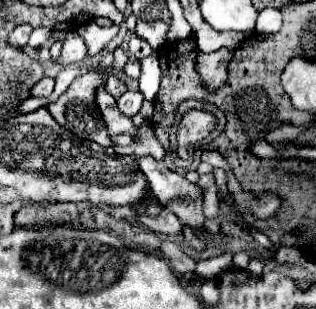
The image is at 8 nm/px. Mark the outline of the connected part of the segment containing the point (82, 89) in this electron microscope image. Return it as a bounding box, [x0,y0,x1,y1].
[47,71,125,151]

